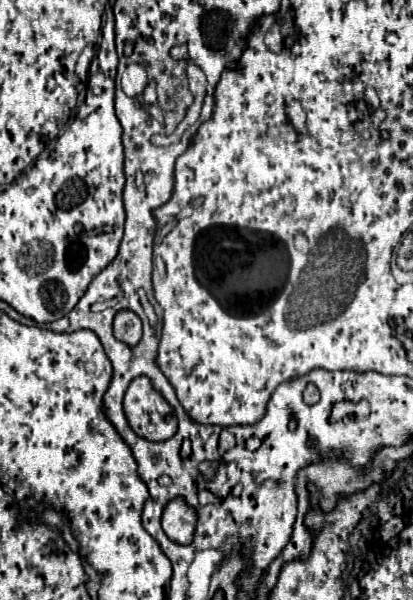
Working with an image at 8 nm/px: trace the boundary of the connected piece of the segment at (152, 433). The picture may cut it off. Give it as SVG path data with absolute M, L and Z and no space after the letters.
M138 376L126 390L124 412L132 430L152 442L168 440L176 432L176 414L146 376Z

